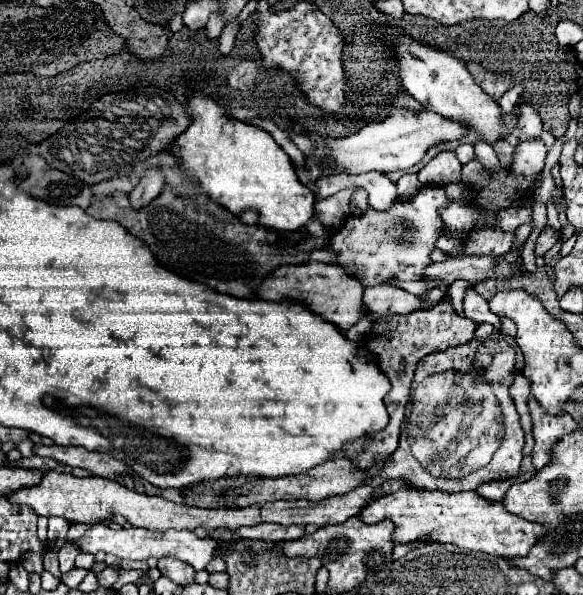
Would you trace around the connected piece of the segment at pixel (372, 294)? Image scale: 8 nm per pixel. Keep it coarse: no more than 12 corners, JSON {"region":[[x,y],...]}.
{"region":[[392,284],[364,288],[364,306],[376,320],[410,314],[442,300],[440,290],[414,296]]}

